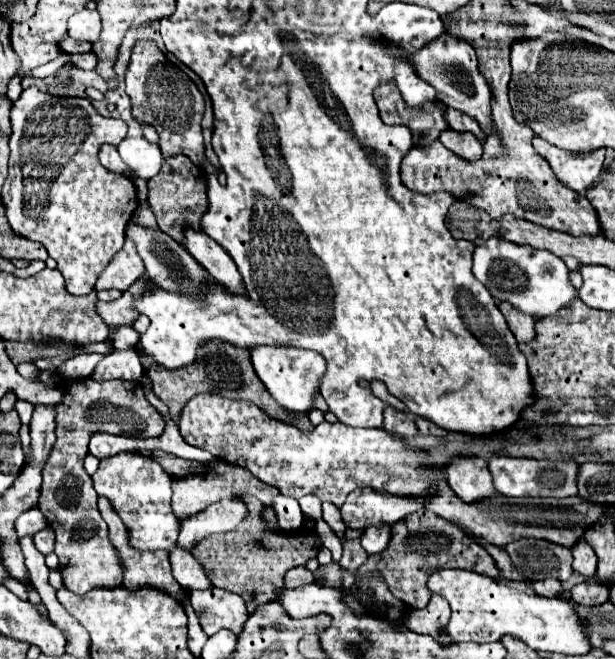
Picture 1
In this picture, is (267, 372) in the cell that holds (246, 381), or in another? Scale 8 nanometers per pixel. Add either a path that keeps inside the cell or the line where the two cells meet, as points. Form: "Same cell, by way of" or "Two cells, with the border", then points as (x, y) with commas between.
Two cells, with the border (250, 350), (254, 374), (257, 374), (262, 386), (265, 386), (265, 389), (270, 393), (270, 398), (274, 400)

